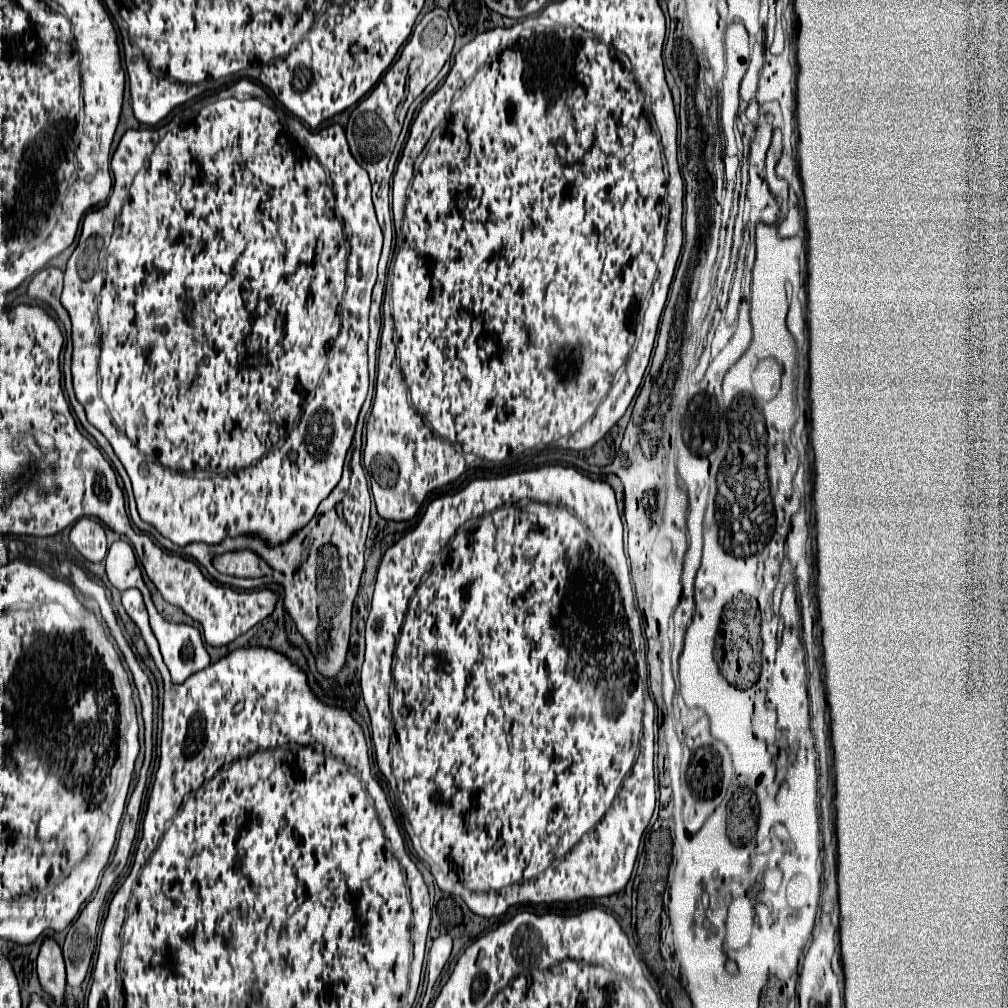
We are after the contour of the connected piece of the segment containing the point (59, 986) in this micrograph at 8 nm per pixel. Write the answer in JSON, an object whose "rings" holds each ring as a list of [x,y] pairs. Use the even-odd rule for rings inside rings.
{"rings":[[[46,937],[40,953],[38,953],[38,979],[42,987],[54,997],[54,1001],[60,1005],[64,1001],[64,989],[66,989],[66,971],[64,971],[64,959],[62,959],[62,949],[60,945],[52,939]]]}

